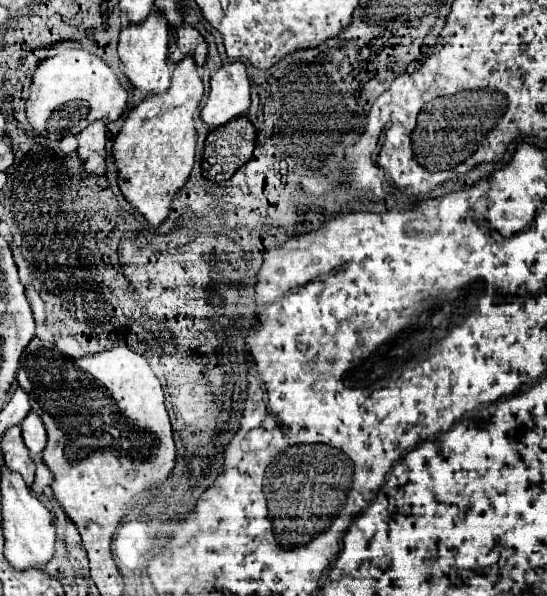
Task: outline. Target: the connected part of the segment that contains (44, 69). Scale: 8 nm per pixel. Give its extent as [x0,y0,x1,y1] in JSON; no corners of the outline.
[25,50,127,140]

